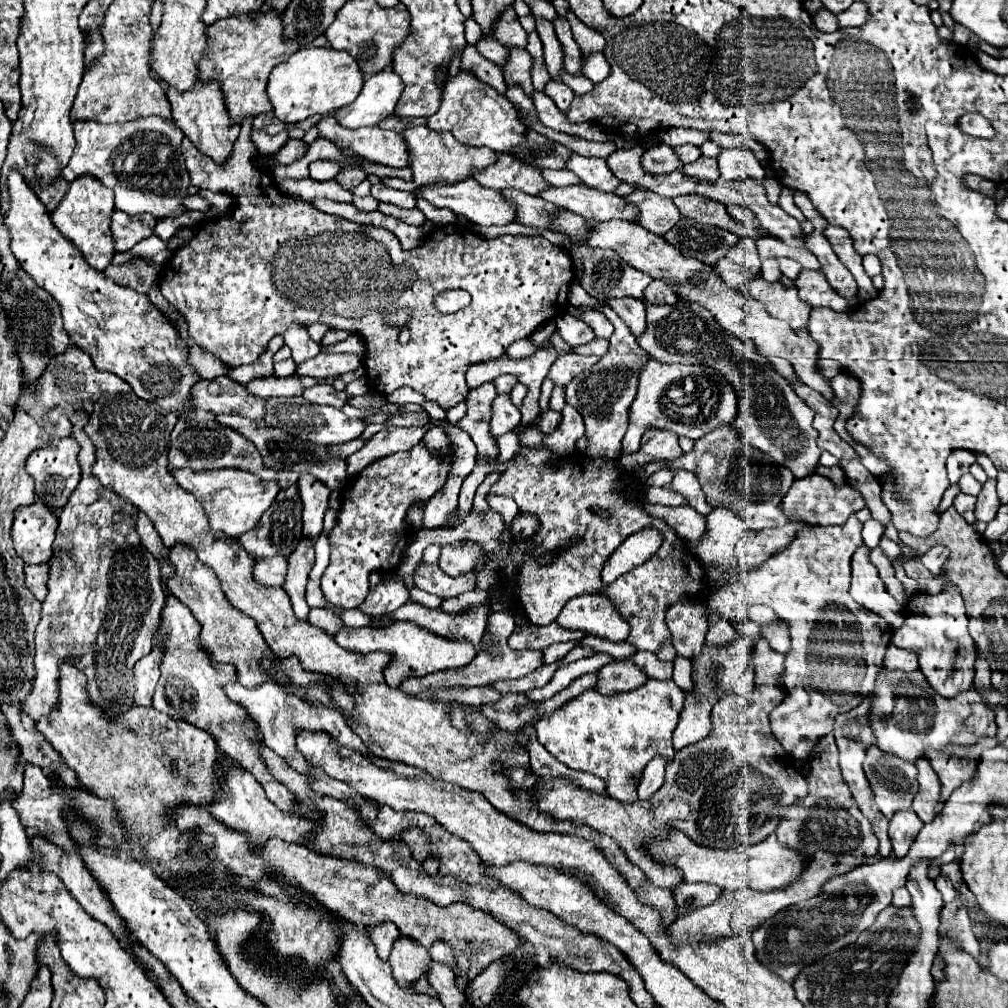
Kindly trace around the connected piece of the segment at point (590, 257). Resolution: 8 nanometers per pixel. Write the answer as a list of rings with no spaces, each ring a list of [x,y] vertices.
[[[572,246],[570,248],[572,256],[580,256],[584,260],[584,278],[582,278],[582,288],[598,298],[598,300],[610,300],[610,298],[622,298],[622,296],[632,296],[632,298],[642,298],[646,286],[650,284],[650,276],[644,272],[638,272],[636,268],[628,266],[614,250],[600,250],[600,248],[588,248],[588,246]]]

